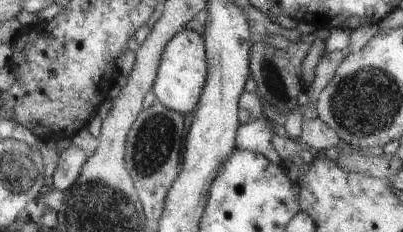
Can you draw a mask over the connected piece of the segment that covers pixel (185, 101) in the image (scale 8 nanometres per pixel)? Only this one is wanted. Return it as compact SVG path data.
M183 29L166 43L151 88L159 102L166 108L186 115L188 112L192 112L194 108L197 108L197 102L201 97L207 72L205 39L196 31Z

